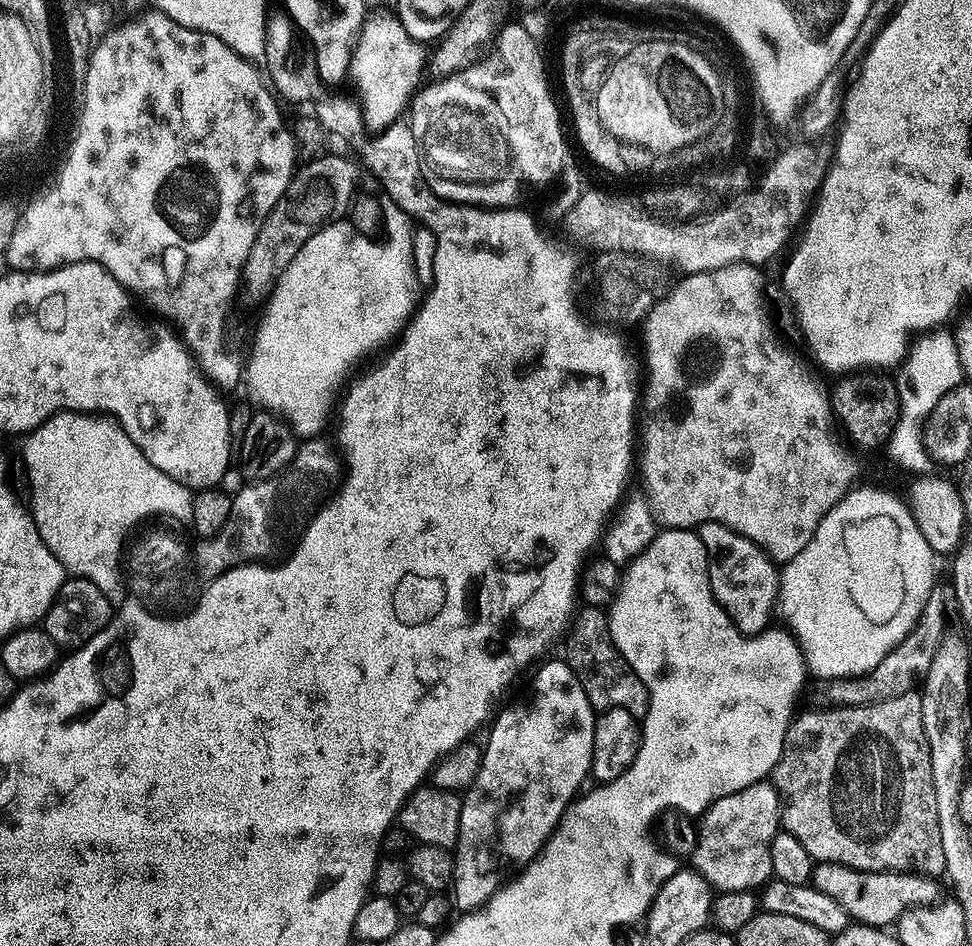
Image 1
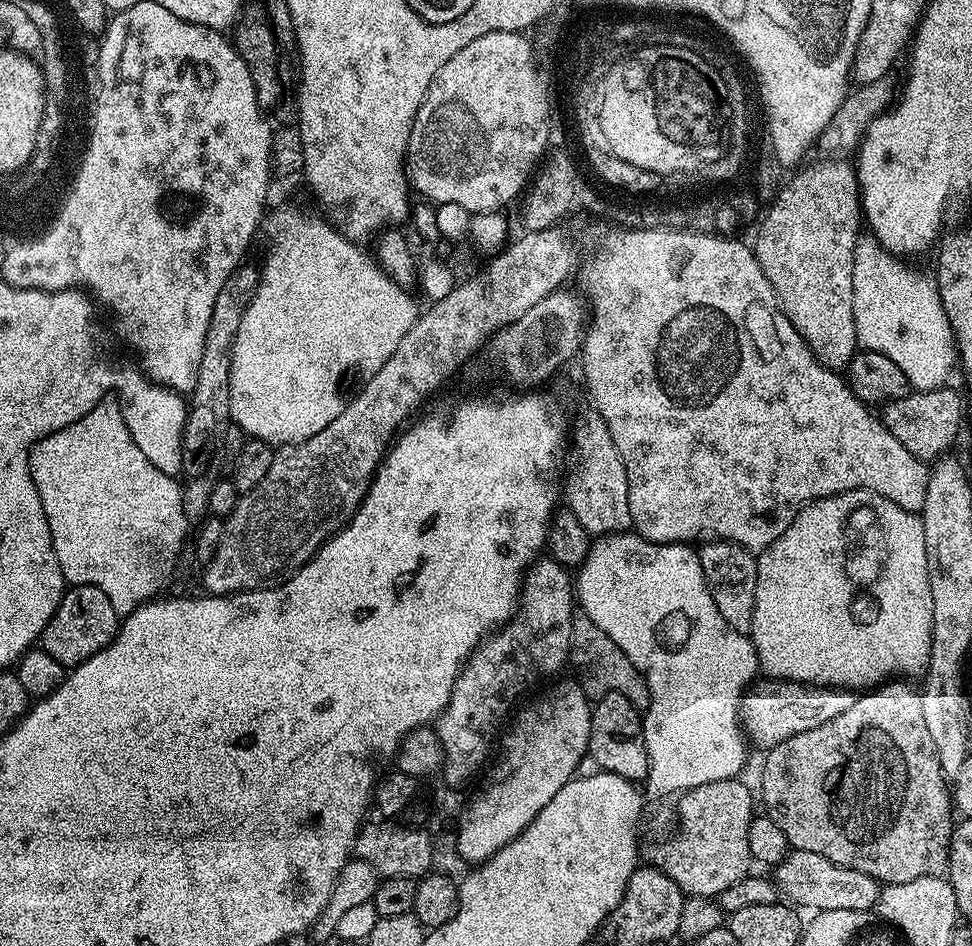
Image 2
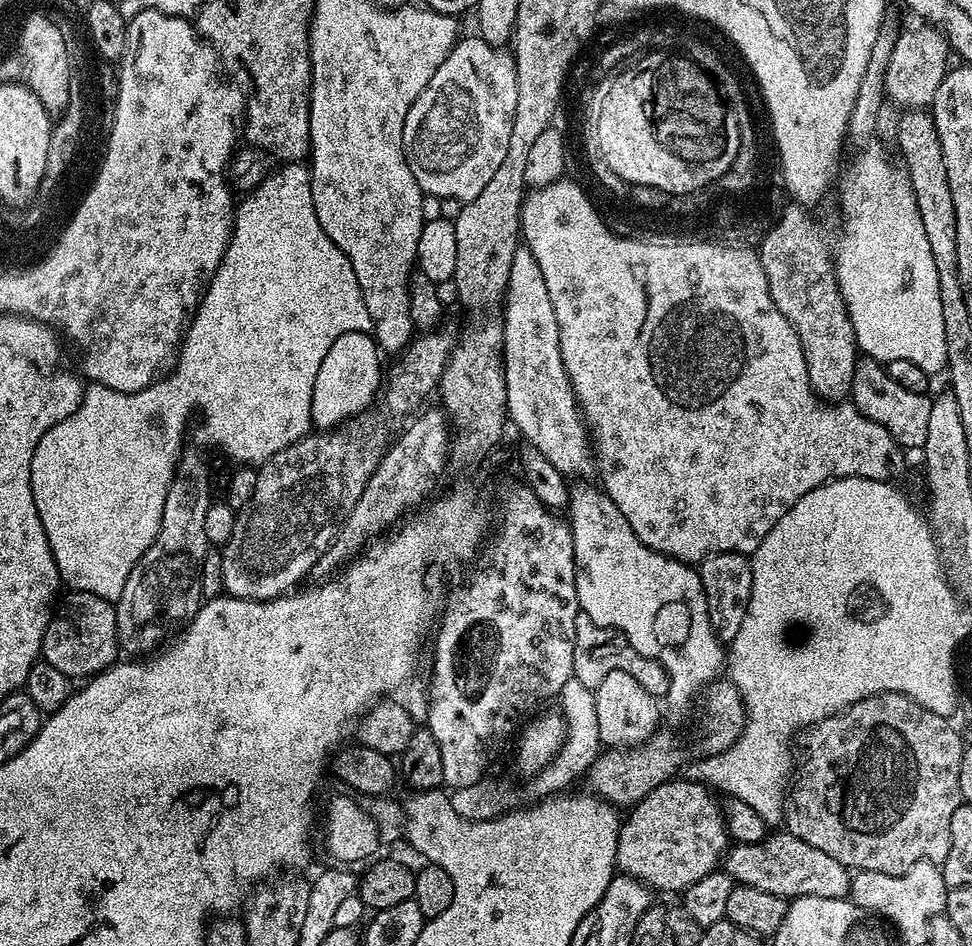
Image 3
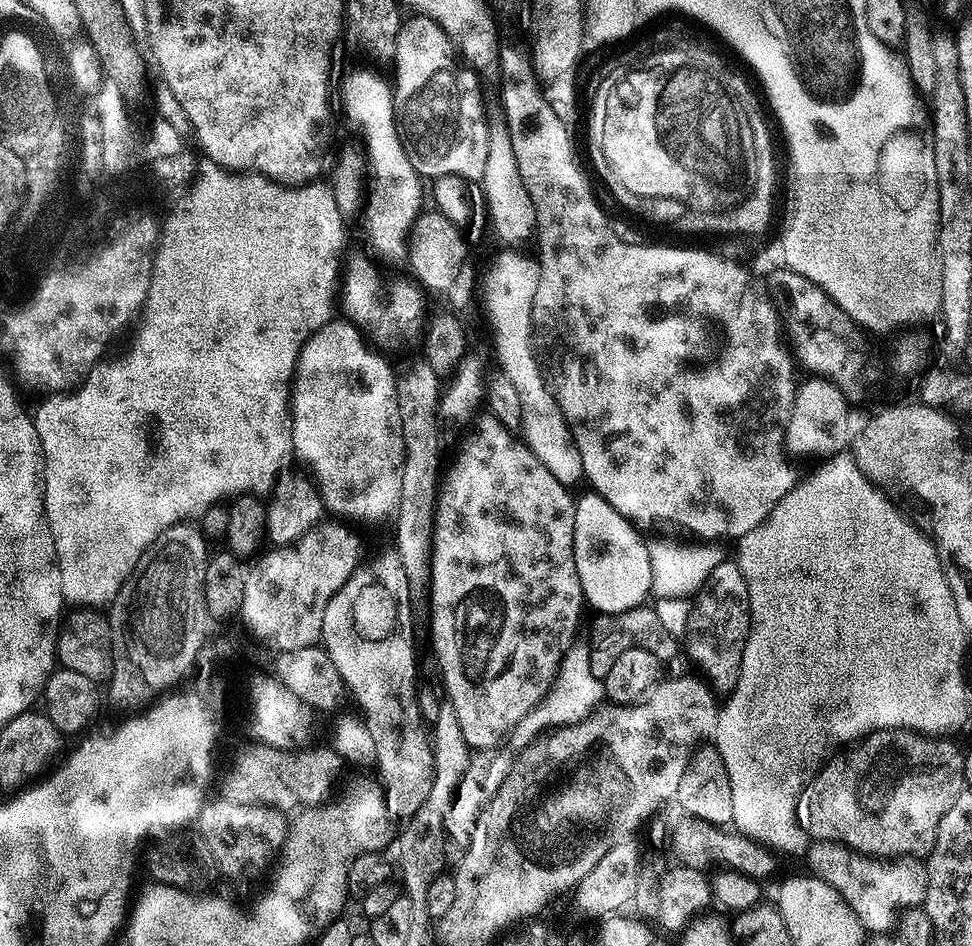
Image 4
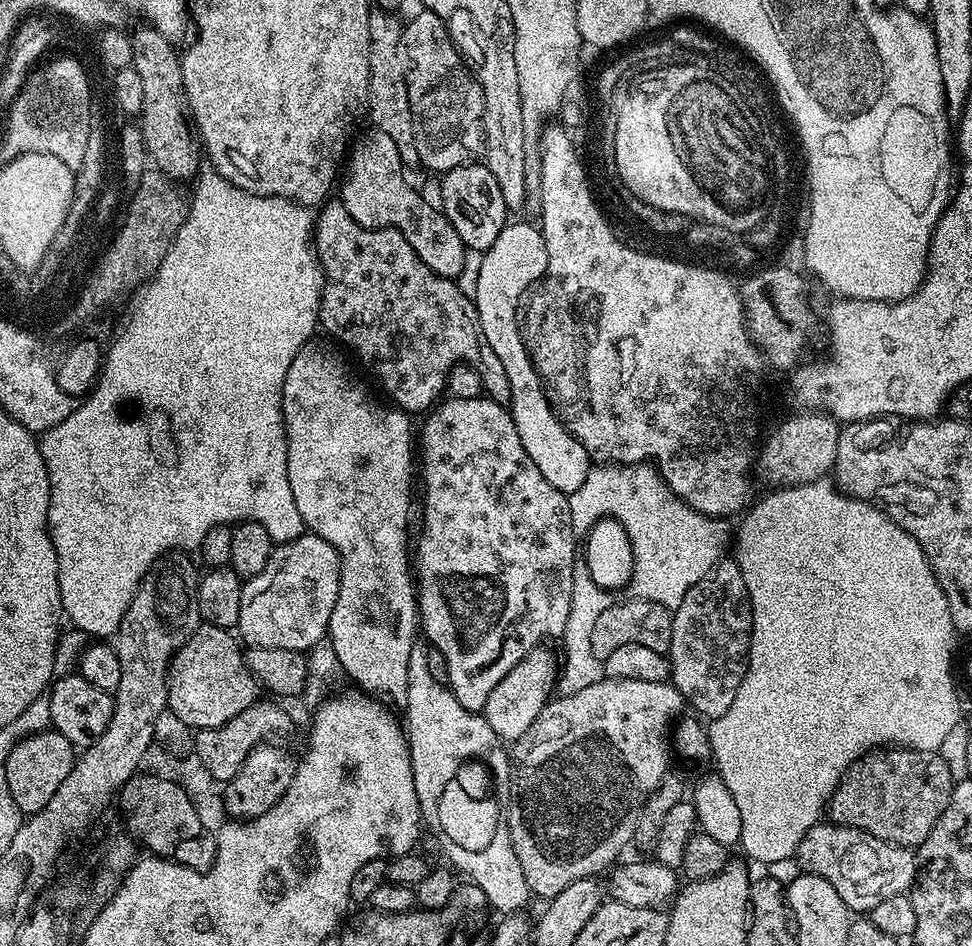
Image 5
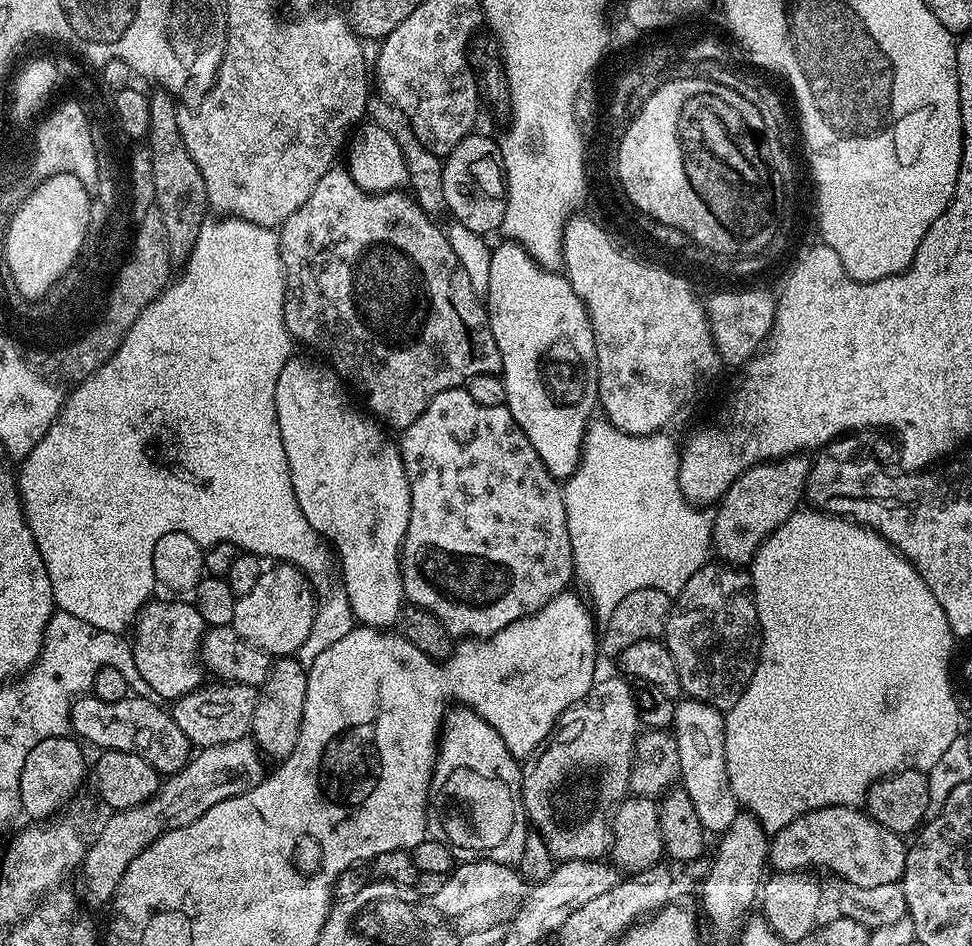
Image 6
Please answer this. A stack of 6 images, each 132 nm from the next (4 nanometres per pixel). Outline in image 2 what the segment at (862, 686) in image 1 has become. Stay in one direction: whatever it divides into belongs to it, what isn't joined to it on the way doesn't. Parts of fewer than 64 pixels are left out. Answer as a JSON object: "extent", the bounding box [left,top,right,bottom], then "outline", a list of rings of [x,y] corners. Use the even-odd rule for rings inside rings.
{"extent":[740,680,858,750],"outline":[[[776,680],[764,684],[760,689],[749,690],[740,700],[740,727],[745,737],[761,750],[767,750],[786,742],[794,734],[803,734],[805,730],[814,730],[814,726],[823,726],[830,718],[838,718],[854,706],[858,698],[855,691],[846,688],[829,688],[819,684],[801,684],[799,680]]]}

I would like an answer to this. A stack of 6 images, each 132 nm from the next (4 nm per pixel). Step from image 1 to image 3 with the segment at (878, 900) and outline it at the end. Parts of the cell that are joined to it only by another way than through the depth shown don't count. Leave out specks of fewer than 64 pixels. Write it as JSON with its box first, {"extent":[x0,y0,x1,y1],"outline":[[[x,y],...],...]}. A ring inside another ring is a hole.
{"extent":[722,830,850,899],"outline":[[[780,830],[777,836],[753,844],[733,843],[722,860],[723,871],[732,877],[737,885],[745,884],[754,890],[766,890],[766,894],[778,894],[785,898],[817,895],[818,898],[842,899],[850,892],[850,872],[843,868],[830,854],[814,850],[795,834]]]}

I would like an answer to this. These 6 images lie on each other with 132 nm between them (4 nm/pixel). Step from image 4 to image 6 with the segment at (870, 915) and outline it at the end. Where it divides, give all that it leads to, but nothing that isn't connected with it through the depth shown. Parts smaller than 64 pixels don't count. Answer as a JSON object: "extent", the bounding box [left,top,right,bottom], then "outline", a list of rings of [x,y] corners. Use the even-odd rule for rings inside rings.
{"extent":[767,807,908,886],"outline":[[[855,807],[817,808],[790,822],[771,837],[767,863],[778,872],[803,872],[825,868],[854,886],[886,886],[903,877],[908,857],[906,844],[897,833],[883,828]]]}

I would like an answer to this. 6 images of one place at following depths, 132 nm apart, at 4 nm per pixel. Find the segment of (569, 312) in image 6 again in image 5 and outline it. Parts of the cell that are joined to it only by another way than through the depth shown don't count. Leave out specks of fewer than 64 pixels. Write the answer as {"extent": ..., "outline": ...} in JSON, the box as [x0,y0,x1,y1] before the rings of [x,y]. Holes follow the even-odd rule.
{"extent":[474,223,590,494],"outline":[[[505,223],[498,238],[494,238],[494,246],[487,248],[480,257],[478,290],[474,297],[476,309],[482,322],[482,334],[486,334],[490,350],[498,354],[506,369],[506,378],[510,378],[512,421],[518,430],[518,438],[522,438],[522,446],[526,446],[526,454],[530,454],[534,466],[542,470],[542,478],[546,478],[554,490],[571,494],[582,486],[582,482],[586,482],[590,471],[589,454],[584,443],[576,439],[573,433],[567,432],[562,422],[558,422],[546,394],[541,394],[540,388],[536,388],[536,376],[532,376],[532,368],[528,368],[528,360],[524,360],[520,340],[516,340],[516,324],[512,324],[516,296],[521,296],[544,279],[547,270],[546,242],[535,223],[512,223]]]}

